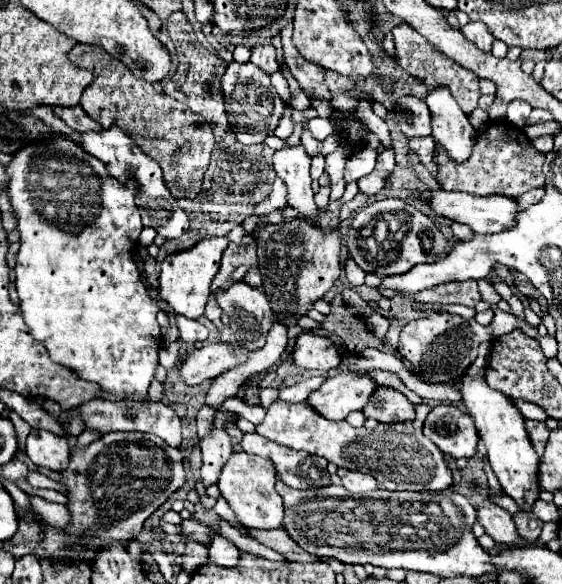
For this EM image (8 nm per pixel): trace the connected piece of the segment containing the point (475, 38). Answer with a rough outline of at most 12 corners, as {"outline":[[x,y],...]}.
{"outline":[[468,23],[462,33],[482,51],[490,51],[494,35],[484,23]]}

